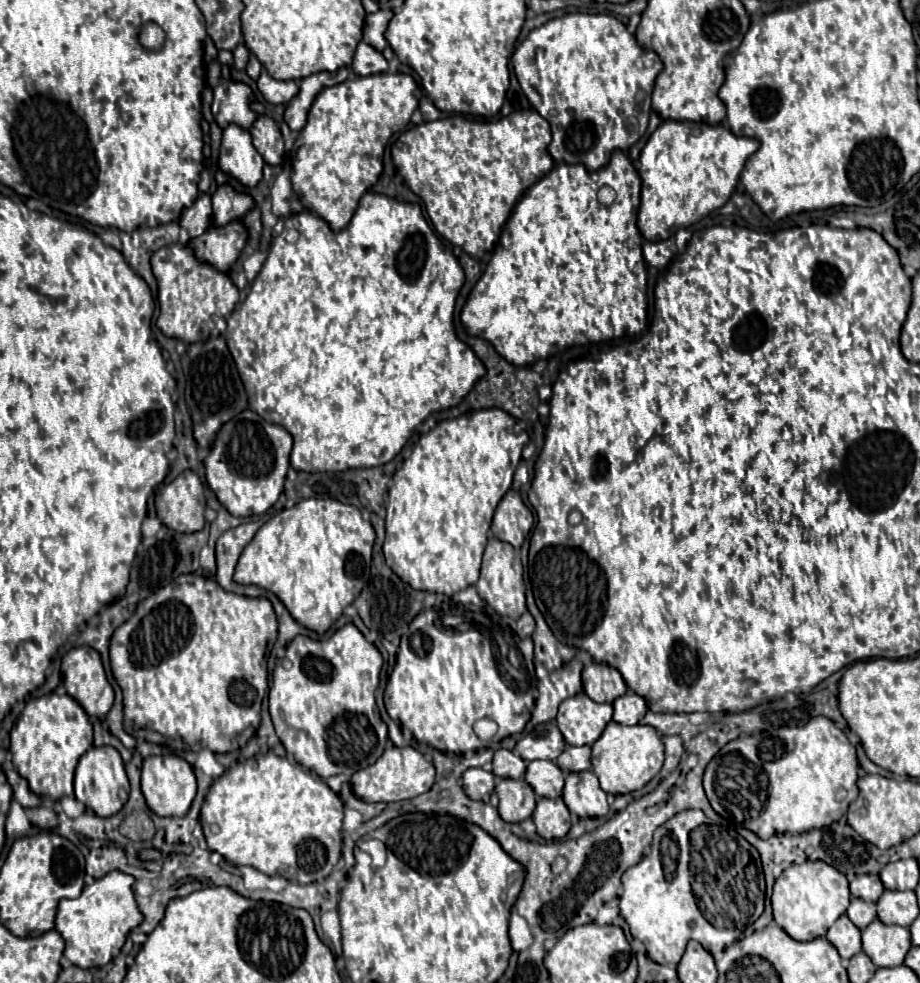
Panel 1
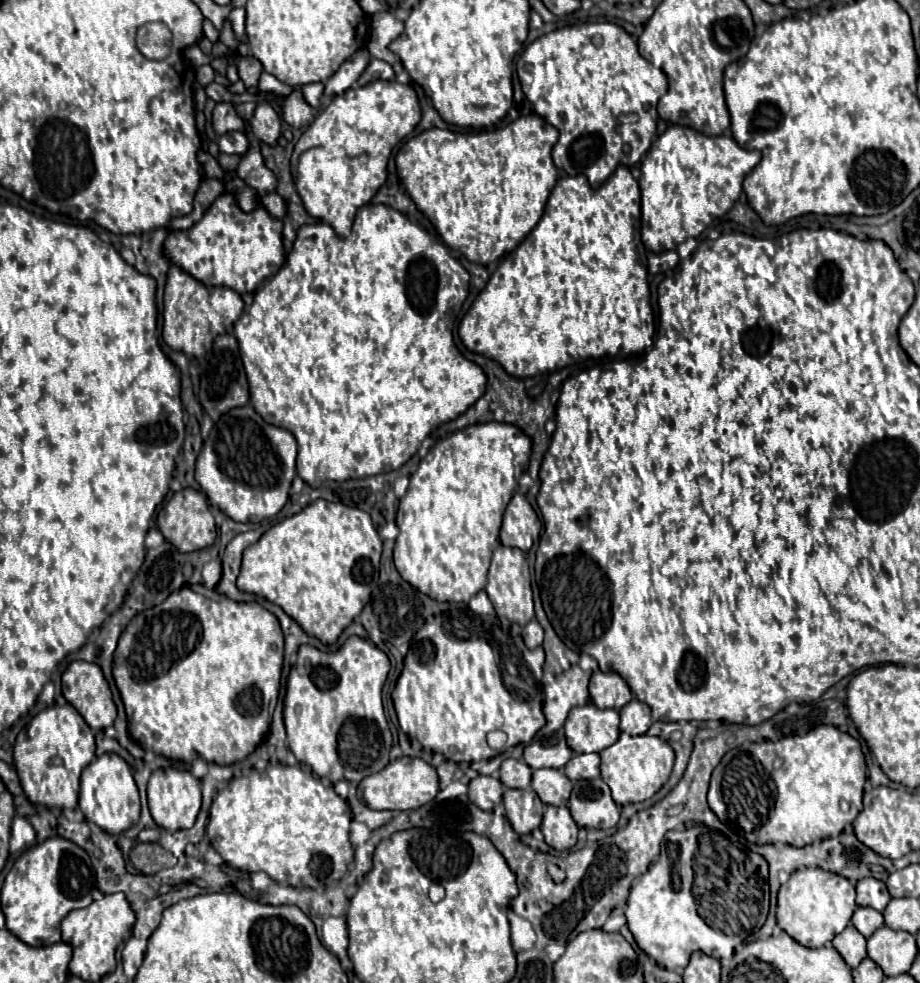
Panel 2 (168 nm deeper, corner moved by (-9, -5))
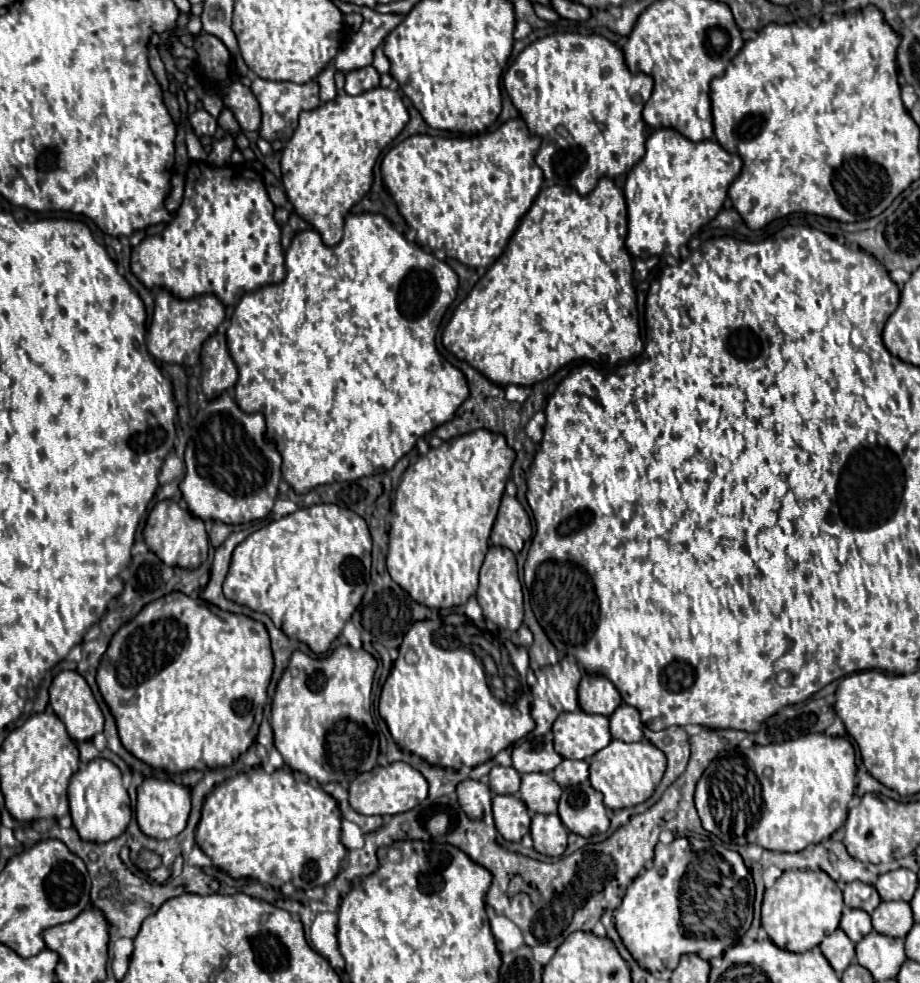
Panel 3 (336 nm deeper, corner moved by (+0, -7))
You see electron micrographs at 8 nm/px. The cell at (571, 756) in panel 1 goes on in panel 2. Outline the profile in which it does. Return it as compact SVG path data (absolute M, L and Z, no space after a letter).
M575 754L565 764L565 774L571 782L599 776L599 754Z

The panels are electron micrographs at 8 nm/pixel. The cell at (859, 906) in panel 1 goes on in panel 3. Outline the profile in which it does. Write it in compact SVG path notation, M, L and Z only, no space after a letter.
M846 908L846 910L842 912L840 928L842 928L844 934L856 944L856 942L860 942L868 932L872 932L870 914L864 912L864 910L852 910L852 908Z

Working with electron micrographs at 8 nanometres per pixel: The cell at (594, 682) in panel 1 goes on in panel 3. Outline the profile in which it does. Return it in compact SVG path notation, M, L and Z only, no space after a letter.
M584 674L578 686L578 704L588 714L610 716L622 704L622 698L608 678Z

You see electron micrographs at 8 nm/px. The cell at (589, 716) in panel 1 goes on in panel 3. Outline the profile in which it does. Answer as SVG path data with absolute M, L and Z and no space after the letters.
M562 712L554 726L554 748L562 758L586 760L612 742L608 718L598 714Z

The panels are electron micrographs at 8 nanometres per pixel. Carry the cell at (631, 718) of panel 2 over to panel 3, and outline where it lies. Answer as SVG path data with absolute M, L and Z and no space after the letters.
M622 704L610 716L610 734L622 742L640 742L644 736L644 724L640 722L640 714L636 708Z

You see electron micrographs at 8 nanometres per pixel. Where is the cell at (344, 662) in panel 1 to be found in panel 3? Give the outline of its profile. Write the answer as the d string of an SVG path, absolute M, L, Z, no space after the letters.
M350 646L336 648L326 658L310 658L296 650L284 670L274 698L270 726L274 730L274 746L282 754L284 762L318 784L328 782L352 782L358 774L370 772L378 758L378 736L372 722L372 680L376 672L376 660L366 650L354 650Z

